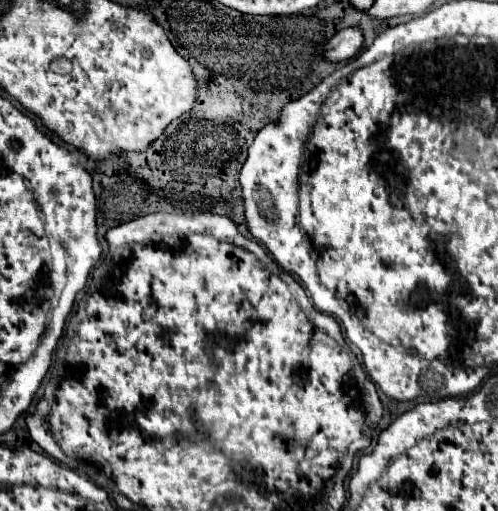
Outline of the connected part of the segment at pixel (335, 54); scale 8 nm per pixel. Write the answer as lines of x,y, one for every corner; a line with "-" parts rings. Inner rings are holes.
359,27
341,29
327,45
325,45
325,59
329,61
347,61
359,53
363,47
363,31

